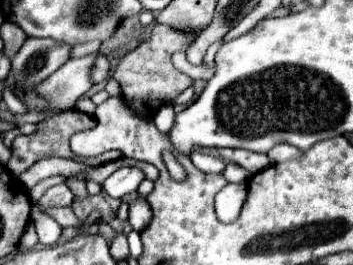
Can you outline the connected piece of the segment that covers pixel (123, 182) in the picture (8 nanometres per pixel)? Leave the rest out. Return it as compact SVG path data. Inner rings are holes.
M122 167L116 173L112 173L106 181L104 181L104 191L114 197L114 199L122 199L130 193L134 193L140 185L140 181L144 179L144 173L136 167Z

